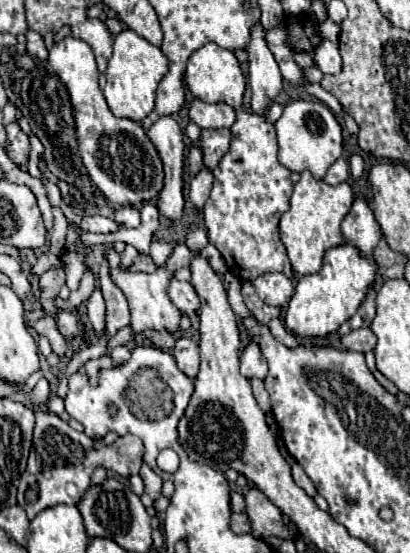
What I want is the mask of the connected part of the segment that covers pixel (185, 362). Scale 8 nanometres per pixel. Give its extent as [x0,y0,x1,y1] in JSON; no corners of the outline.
[172,337,200,379]

